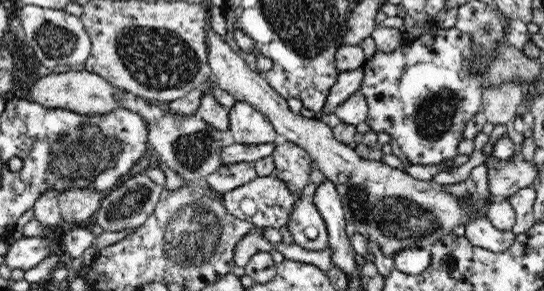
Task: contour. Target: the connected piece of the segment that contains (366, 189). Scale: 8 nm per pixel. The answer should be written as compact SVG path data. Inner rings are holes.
M206 25L204 27L204 30L206 30L206 48L208 48L208 63L210 65L210 68L212 70L212 76L209 79L210 83L214 84L218 88L222 89L223 91L226 91L230 93L237 101L244 101L247 103L250 103L254 109L260 111L260 113L264 113L266 117L268 117L268 120L272 123L272 126L274 127L274 130L277 132L278 137L281 141L285 142L292 142L296 143L298 146L302 147L308 154L310 154L310 158L314 160L314 164L316 165L316 168L322 171L322 173L325 175L326 180L330 180L334 186L336 186L336 191L338 192L338 195L341 198L342 204L345 208L345 215L346 220L348 224L354 224L356 226L355 231L358 233L361 233L364 237L366 237L367 240L367 247L376 246L379 248L382 254L384 254L387 257L394 257L397 253L400 253L401 251L404 251L404 249L425 249L425 250L431 250L433 248L433 245L439 240L442 239L445 235L450 235L452 232L454 232L454 228L459 226L465 226L468 225L471 221L476 221L476 219L482 219L482 217L488 217L488 209L494 205L494 203L498 203L499 201L506 201L502 200L500 197L500 200L498 197L494 197L493 195L489 195L486 197L487 199L482 199L478 194L473 194L469 196L456 196L454 194L451 194L450 192L447 192L444 189L445 185L438 184L434 180L428 180L428 181L420 181L419 179L414 179L411 175L408 175L408 172L403 172L400 169L392 168L385 164L384 162L380 161L370 161L368 159L363 159L356 153L354 149L354 145L346 145L344 143L338 142L333 135L333 129L330 128L326 123L323 123L322 121L316 121L314 118L312 119L306 119L306 117L302 117L300 114L293 113L288 108L288 103L286 100L284 100L278 93L274 92L274 89L270 88L270 85L259 75L258 71L252 70L246 62L232 49L231 45L228 45L228 42L225 40L224 37L220 36L217 31L213 30L210 25Z

